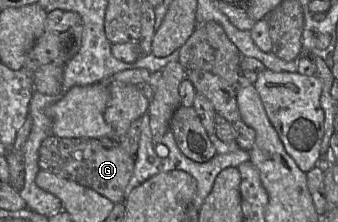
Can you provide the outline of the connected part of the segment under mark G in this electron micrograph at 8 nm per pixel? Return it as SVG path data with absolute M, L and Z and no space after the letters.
M50 135L39 147L40 170L90 188L114 204L125 201L125 189L133 175L134 162L135 156L128 154L119 145L106 148L99 139L61 138Z

